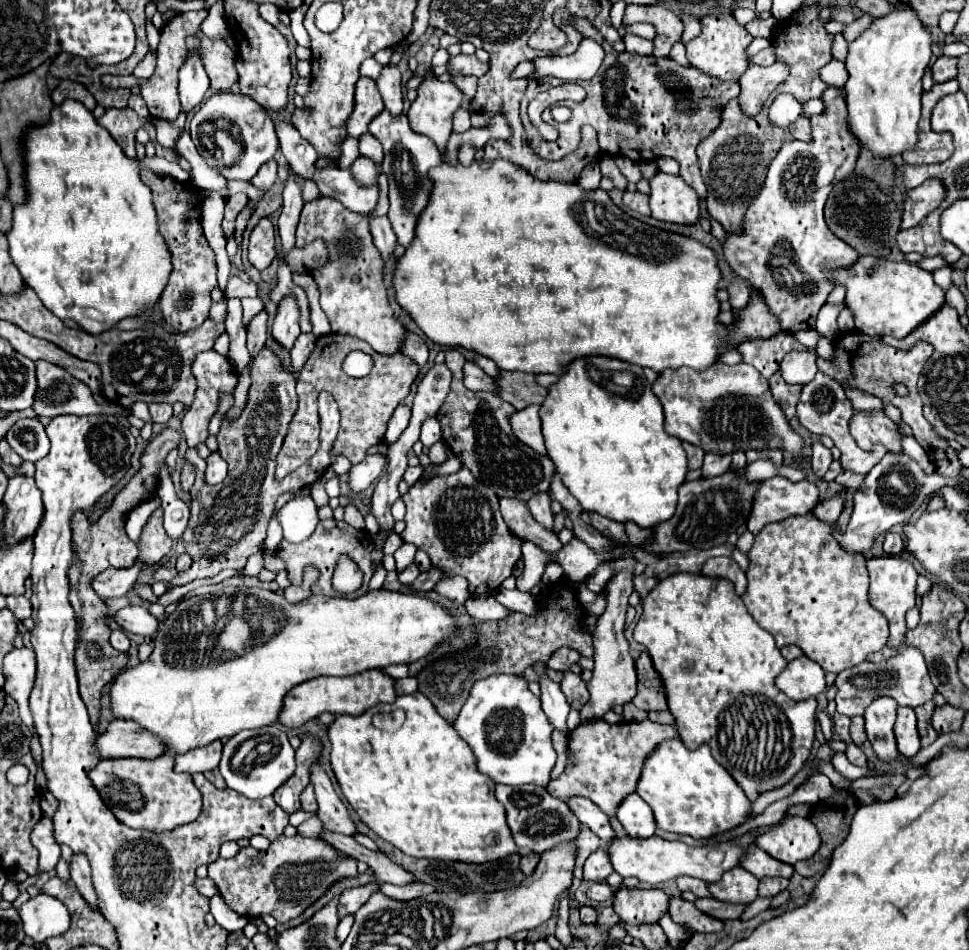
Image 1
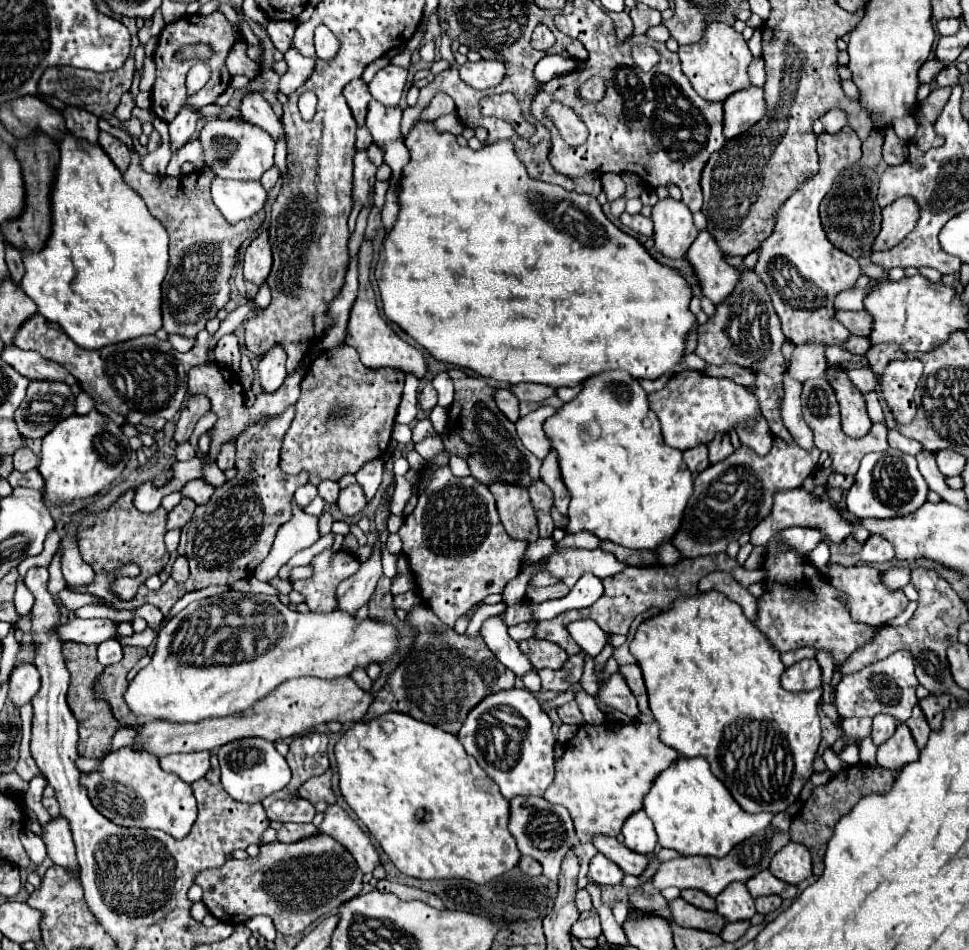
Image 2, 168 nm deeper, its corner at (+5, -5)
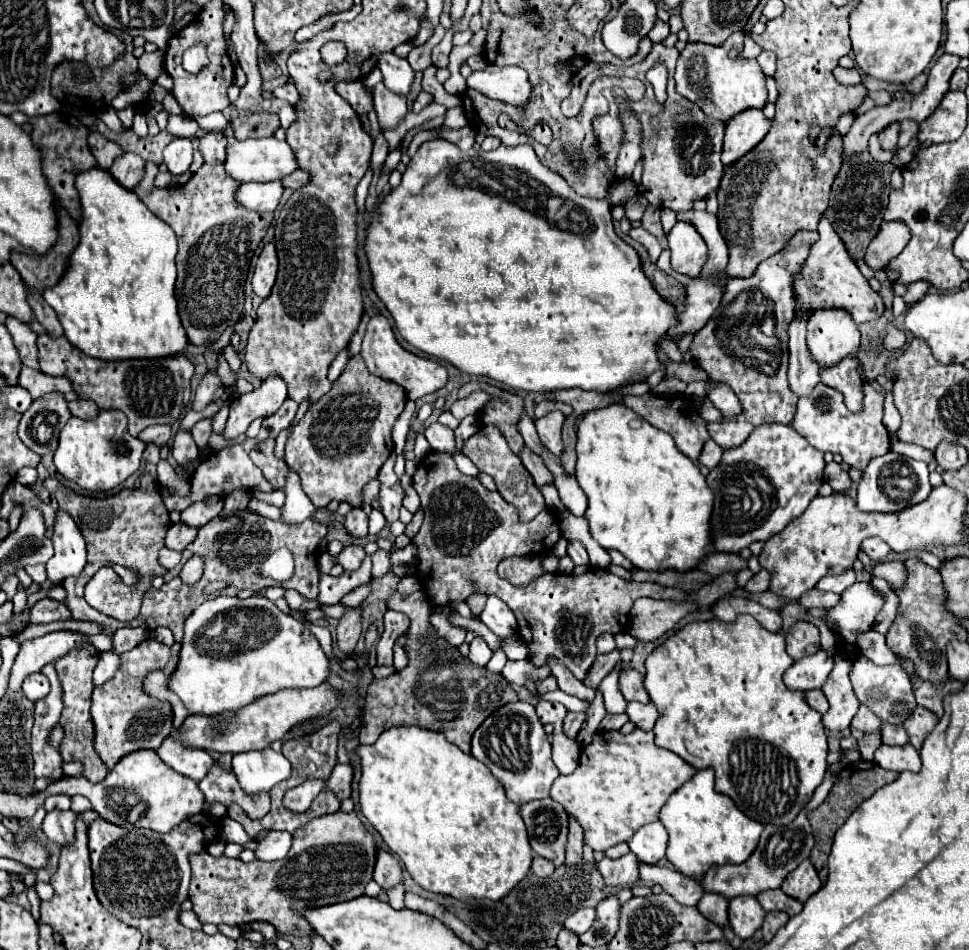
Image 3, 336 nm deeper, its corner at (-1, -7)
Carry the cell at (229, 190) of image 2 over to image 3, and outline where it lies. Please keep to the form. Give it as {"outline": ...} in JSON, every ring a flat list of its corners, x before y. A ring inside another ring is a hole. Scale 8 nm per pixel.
{"outline":[[279,180,275,182,249,182,241,184,235,192,237,204,243,204,243,208,255,210,255,212,273,212,281,200,283,186]]}

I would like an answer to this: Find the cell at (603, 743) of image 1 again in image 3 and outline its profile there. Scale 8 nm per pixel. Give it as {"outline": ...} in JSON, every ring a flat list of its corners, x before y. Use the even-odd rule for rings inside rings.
{"outline":[[635,728,631,734,623,734,621,730,611,732,597,732,593,736,593,742,589,746,581,748,579,766,569,776,559,776,551,786,551,798,559,802,569,816,577,818,577,822,583,828,585,844,593,850,607,850,615,844,627,842,641,826,655,822,657,814,661,810,661,804,667,802,667,798,691,776,695,774,695,768,687,764,681,756,661,750,655,744,655,734,649,730]]}

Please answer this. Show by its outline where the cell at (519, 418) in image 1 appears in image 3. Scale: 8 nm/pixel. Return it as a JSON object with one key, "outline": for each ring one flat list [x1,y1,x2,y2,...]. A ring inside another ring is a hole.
{"outline":[[559,410,549,412,543,418,535,420,535,428,537,428,541,444,549,452,553,452,555,456,559,456,561,450,563,450,563,442,561,442,561,426,563,426,563,422,565,422,565,416]]}

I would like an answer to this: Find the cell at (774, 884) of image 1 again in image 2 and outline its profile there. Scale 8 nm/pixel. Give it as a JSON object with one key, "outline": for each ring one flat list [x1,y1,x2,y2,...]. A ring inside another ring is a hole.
{"outline":[[763,896,763,898,757,898,755,900,755,906,757,906,757,912,759,914,771,914,781,904,783,904,783,900,779,896]]}

